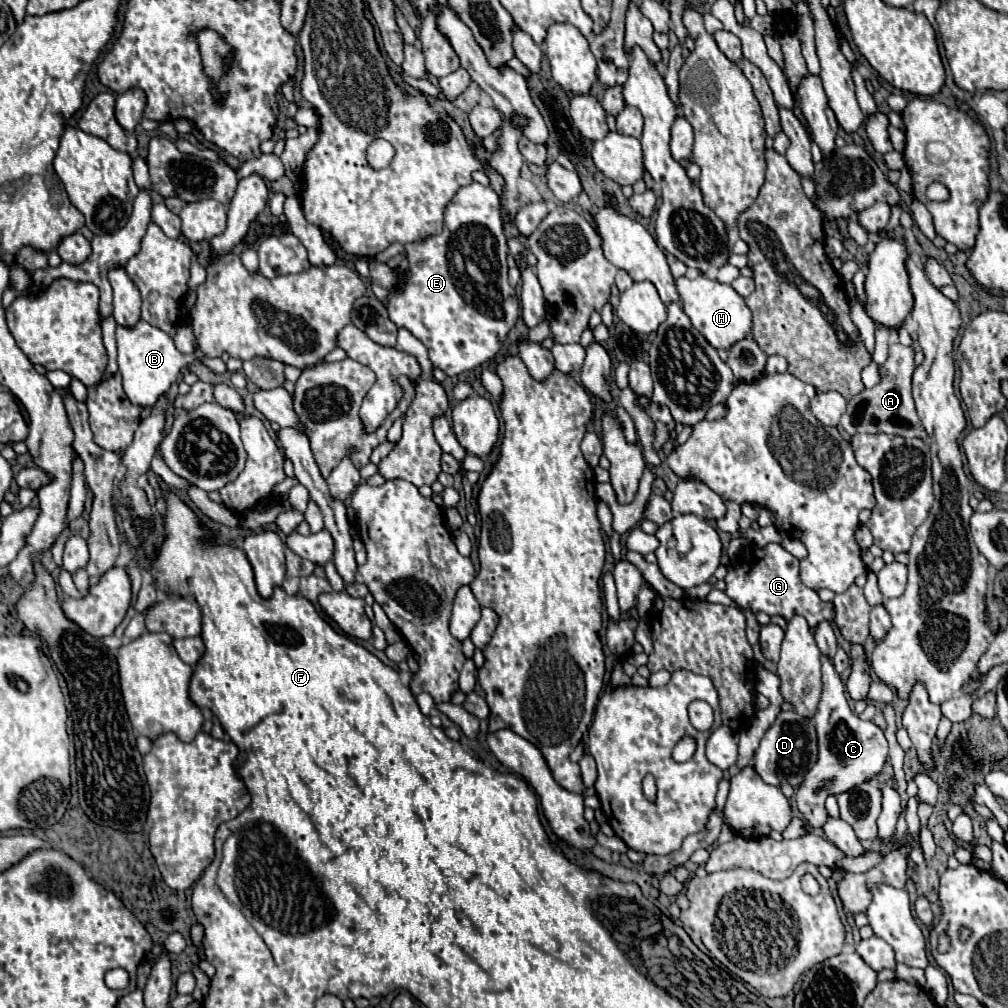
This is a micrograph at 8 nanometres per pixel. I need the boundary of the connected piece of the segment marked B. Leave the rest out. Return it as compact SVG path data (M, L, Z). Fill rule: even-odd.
M138 320L138 324L134 328L126 328L126 326L116 326L116 340L118 340L118 366L120 366L120 374L124 380L124 392L126 396L134 402L140 404L144 408L150 408L160 394L168 392L170 386L176 382L178 372L182 370L182 366L186 366L188 362L192 362L190 356L182 354L176 346L174 340L168 338L168 334L164 334L160 328L148 324L146 320Z

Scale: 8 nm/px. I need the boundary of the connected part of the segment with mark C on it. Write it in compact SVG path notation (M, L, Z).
M822 654L822 696L814 714L816 730L818 730L818 762L808 772L808 778L802 782L802 786L796 792L796 802L800 812L806 816L808 824L812 828L822 828L824 818L828 818L828 812L824 808L824 800L828 794L840 794L844 790L850 790L852 786L858 786L866 782L870 776L876 776L886 758L888 758L888 742L884 738L884 732L874 722L860 720L850 708L844 698L844 684L840 682L838 672L832 666L832 660Z

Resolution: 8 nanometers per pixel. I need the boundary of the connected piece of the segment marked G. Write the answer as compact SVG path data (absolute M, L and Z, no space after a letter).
M768 544L764 548L744 548L742 554L730 562L728 574L726 574L726 594L740 606L748 606L752 612L764 610L768 616L780 614L786 620L792 618L792 614L800 614L806 618L810 628L822 620L832 620L834 610L832 604L826 604L818 598L818 594L810 588L806 588L800 582L798 576L798 560L786 552L780 544Z

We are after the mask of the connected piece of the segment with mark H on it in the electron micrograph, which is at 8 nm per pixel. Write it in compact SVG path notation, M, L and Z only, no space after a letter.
M704 274L696 278L686 278L680 276L676 280L676 288L680 290L682 298L682 308L684 314L692 320L694 328L714 346L714 348L724 348L732 346L732 342L738 342L740 338L748 336L752 330L750 322L750 310L744 302L744 298L728 284L720 284L718 280L710 280Z

